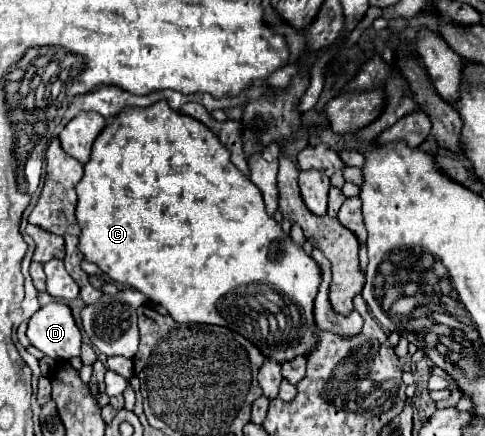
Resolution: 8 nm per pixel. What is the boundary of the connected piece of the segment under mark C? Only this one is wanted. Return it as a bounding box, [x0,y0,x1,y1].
[76,100,322,364]

